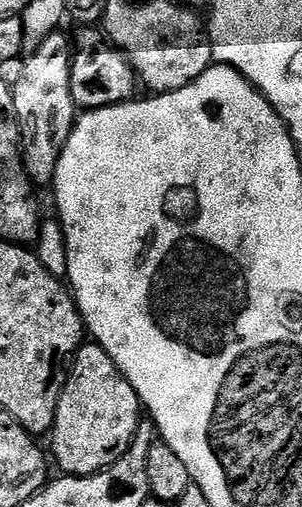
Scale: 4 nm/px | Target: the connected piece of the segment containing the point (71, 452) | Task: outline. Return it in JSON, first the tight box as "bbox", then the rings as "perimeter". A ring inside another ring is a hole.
{"bbox":[51,343,143,477],"perimeter":[[[86,343],[77,350],[75,356],[72,358],[71,366],[73,370],[70,371],[69,377],[64,378],[61,386],[61,398],[57,404],[57,414],[55,415],[55,423],[51,430],[51,438],[53,437],[53,453],[55,458],[55,465],[61,468],[60,472],[65,475],[72,475],[75,477],[89,477],[93,473],[101,473],[104,469],[109,469],[118,461],[119,458],[126,453],[131,447],[135,431],[139,427],[139,423],[143,420],[143,406],[141,401],[137,398],[137,392],[131,387],[131,383],[121,373],[119,367],[115,367],[115,363],[111,359],[111,355],[107,355],[107,351],[103,351],[103,347],[96,343]]]}

